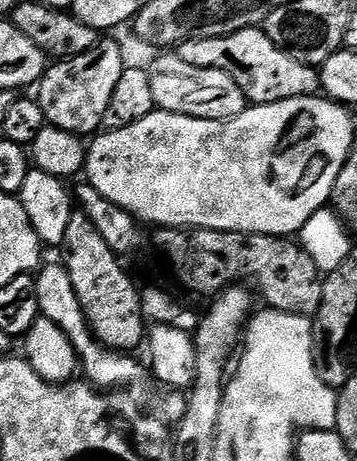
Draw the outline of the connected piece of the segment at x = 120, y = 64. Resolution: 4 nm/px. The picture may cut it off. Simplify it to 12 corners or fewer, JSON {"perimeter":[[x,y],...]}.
{"perimeter":[[102,38],[35,87],[48,126],[102,130],[127,60]]}

